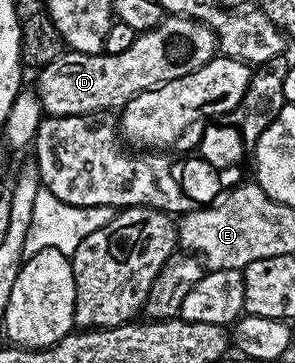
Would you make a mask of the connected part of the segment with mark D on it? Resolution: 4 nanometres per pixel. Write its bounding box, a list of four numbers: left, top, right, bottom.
[35,17,218,117]

